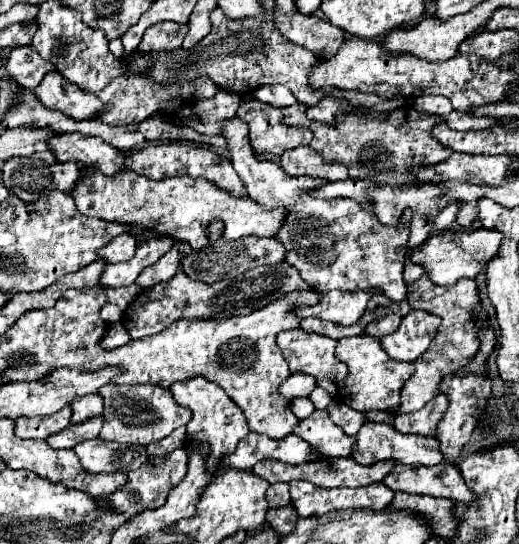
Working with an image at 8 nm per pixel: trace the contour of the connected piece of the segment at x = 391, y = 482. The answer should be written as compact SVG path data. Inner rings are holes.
M435 465L435 467L401 467L401 471L391 471L383 483L393 491L419 493L431 497L457 499L473 503L473 493L465 485L461 473L453 465Z

